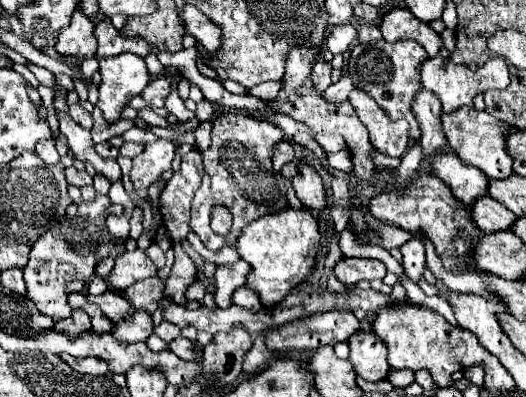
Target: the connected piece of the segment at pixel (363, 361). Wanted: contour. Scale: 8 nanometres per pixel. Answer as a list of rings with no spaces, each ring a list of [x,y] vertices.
[[[358,331],[348,339],[350,357],[354,371],[366,381],[380,381],[388,375],[386,345],[372,331]]]

